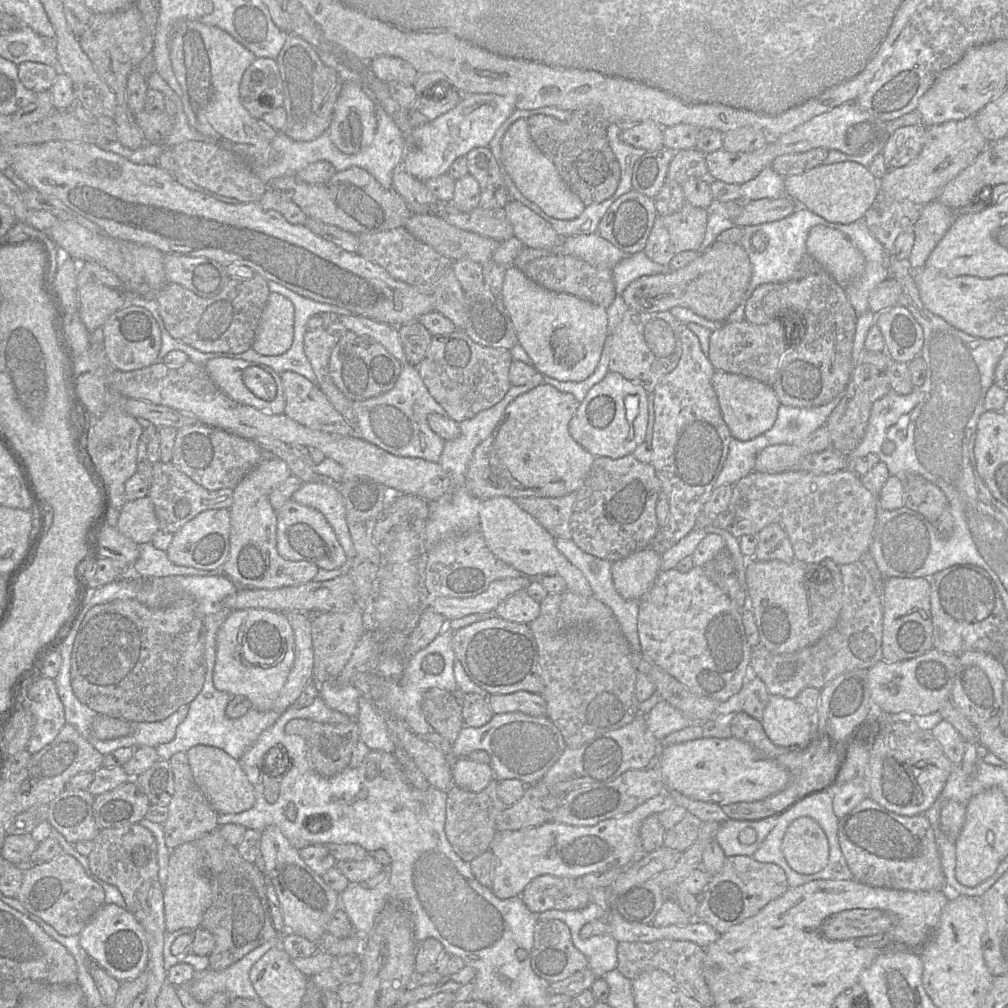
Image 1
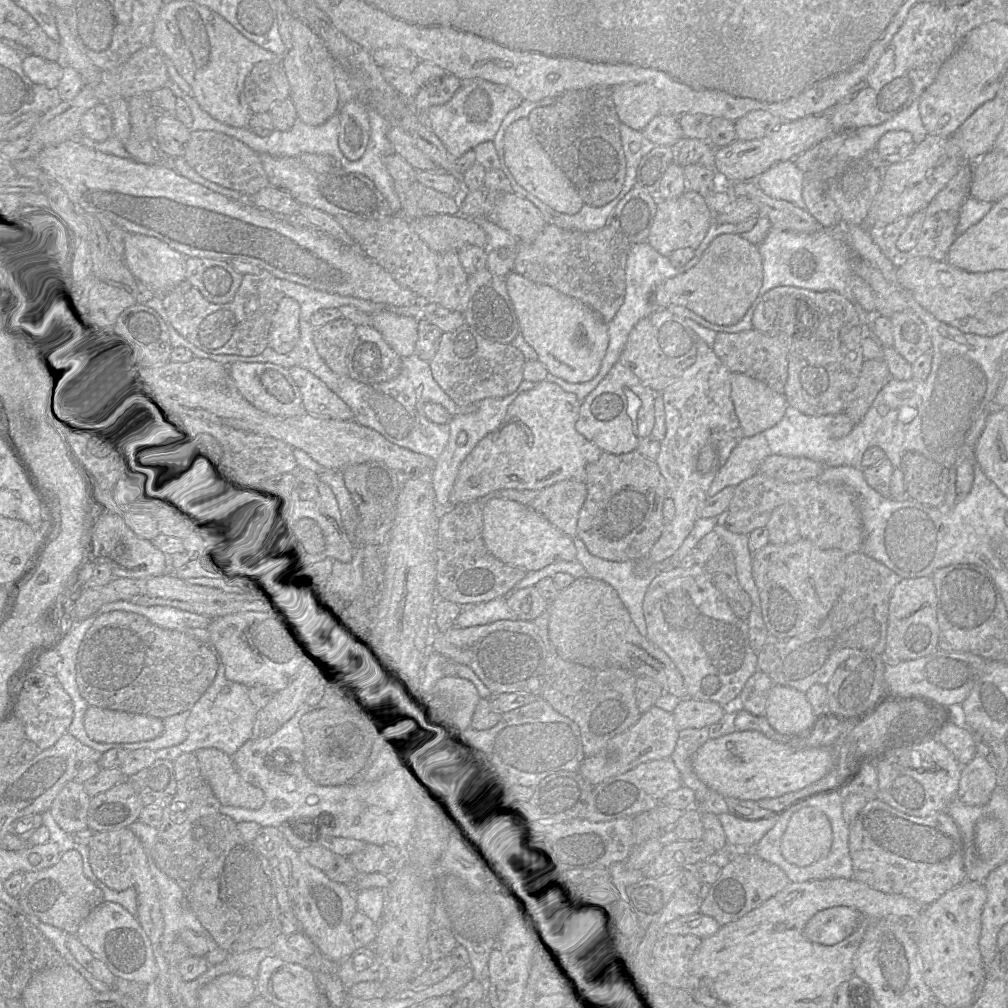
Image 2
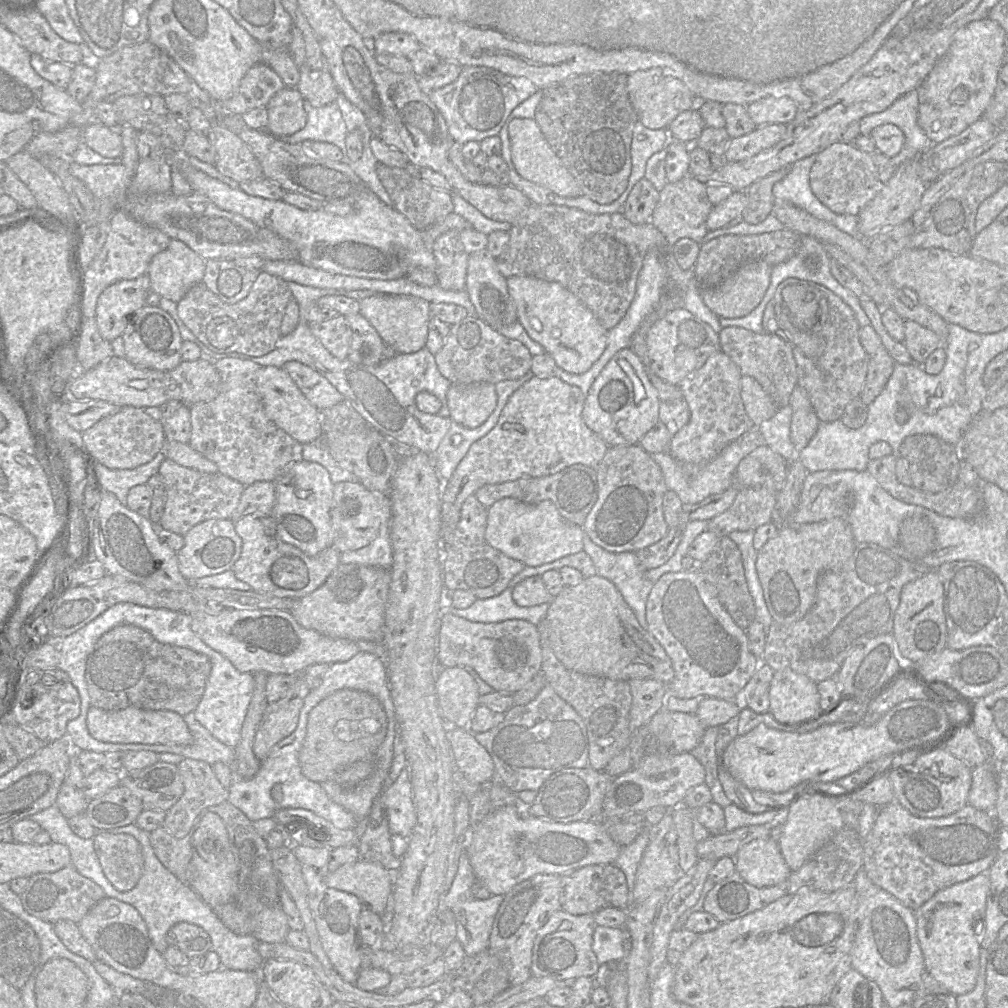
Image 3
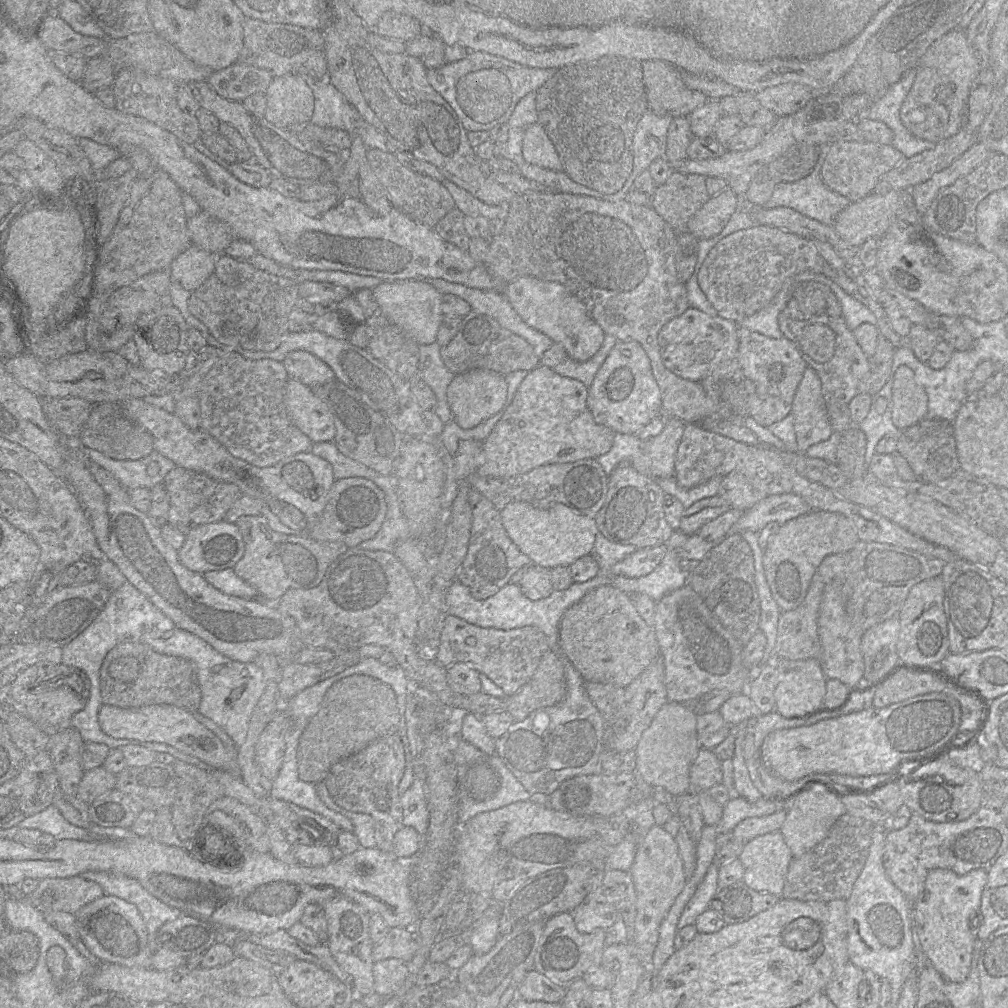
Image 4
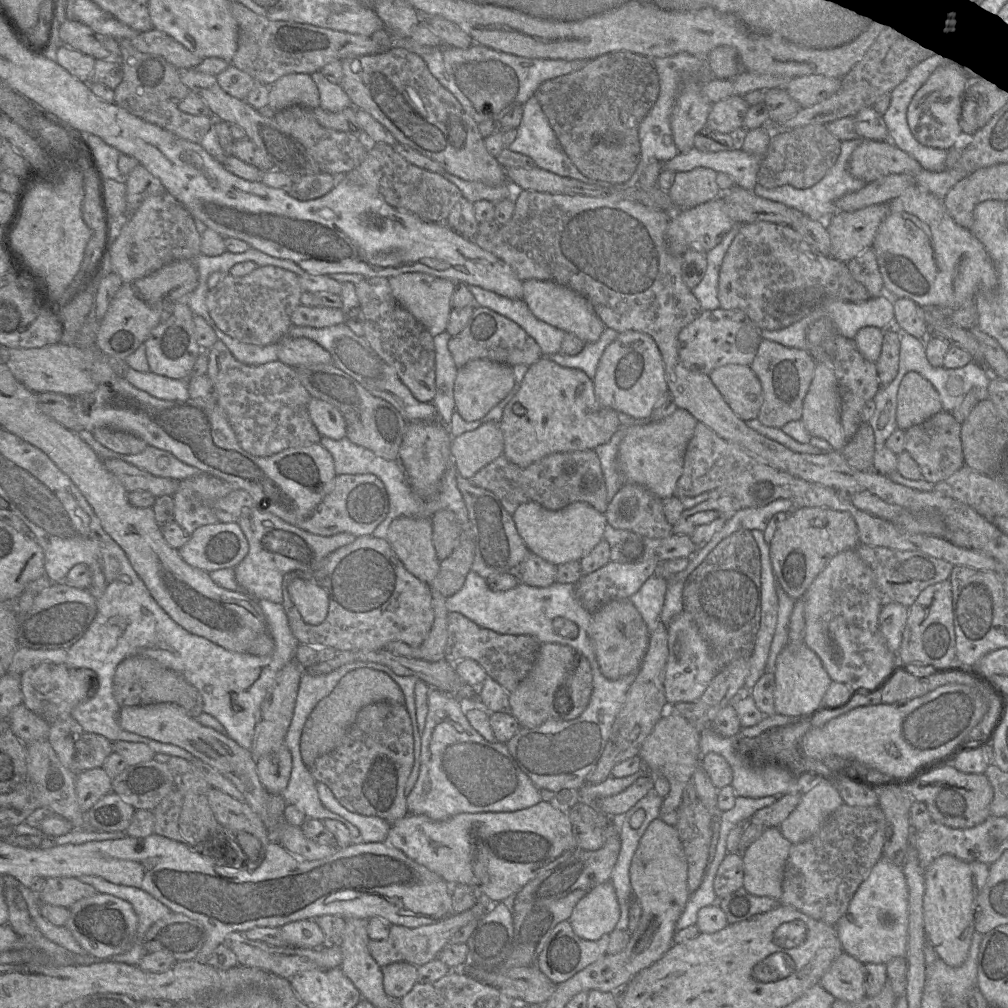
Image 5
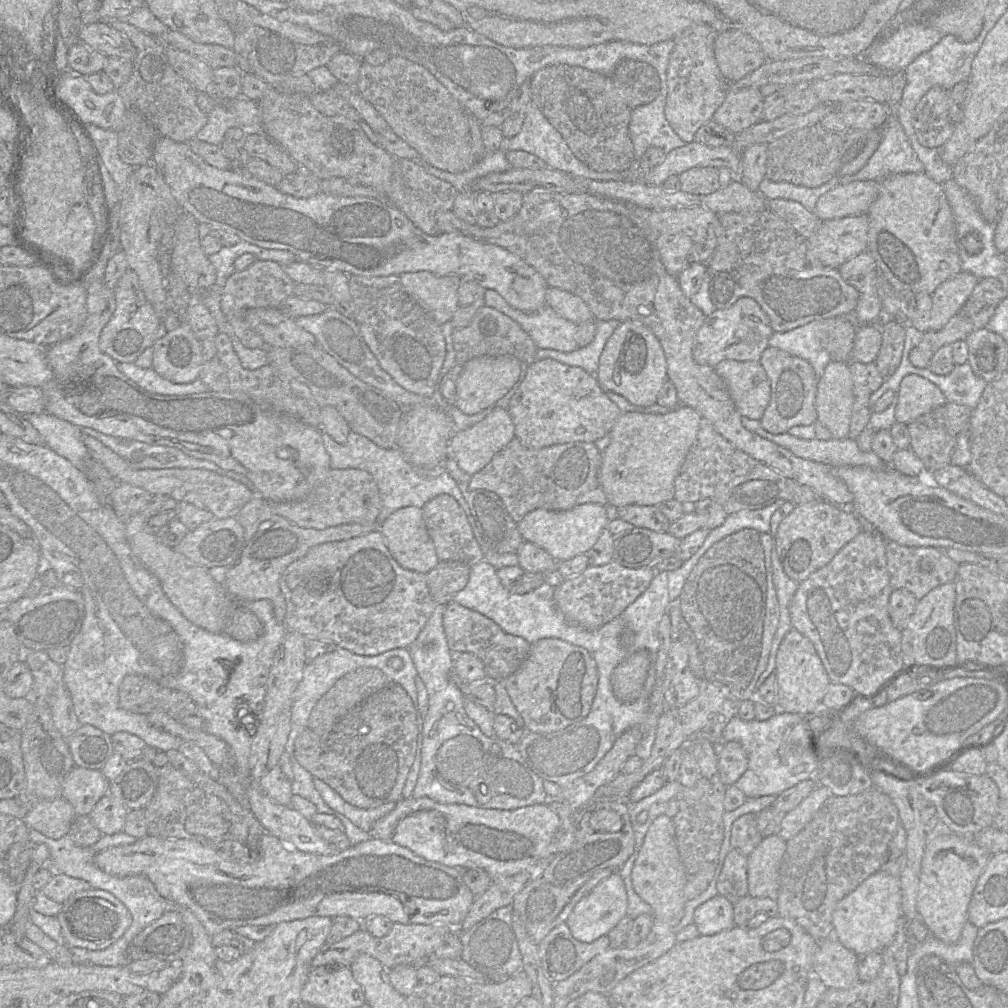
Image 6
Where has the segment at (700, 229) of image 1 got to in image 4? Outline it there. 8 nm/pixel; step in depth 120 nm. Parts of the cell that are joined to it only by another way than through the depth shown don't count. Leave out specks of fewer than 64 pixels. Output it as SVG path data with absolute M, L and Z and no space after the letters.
M673 172L654 192L650 206L678 234L686 232L690 218L710 199L705 185L706 177Z

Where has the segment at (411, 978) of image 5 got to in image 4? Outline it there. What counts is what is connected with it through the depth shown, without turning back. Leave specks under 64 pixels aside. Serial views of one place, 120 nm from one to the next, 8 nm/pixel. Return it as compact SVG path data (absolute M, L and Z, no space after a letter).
M389 958L373 965L374 991L382 996L399 989L408 974L407 963L401 959Z

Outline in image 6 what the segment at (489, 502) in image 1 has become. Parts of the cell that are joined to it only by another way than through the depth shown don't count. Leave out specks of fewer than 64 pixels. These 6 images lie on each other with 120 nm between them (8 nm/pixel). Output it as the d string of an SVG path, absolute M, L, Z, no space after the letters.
M586 503L566 511L535 509L527 513L517 525L524 541L543 548L557 562L561 562L585 554L606 528L610 516L611 510L607 506Z

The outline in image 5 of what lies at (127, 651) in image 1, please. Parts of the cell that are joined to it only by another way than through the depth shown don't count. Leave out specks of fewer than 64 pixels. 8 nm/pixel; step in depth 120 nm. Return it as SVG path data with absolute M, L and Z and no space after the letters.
M128 657L118 664L113 678L113 695L121 708L173 703L193 718L203 713L203 698L195 687L181 674L146 657Z

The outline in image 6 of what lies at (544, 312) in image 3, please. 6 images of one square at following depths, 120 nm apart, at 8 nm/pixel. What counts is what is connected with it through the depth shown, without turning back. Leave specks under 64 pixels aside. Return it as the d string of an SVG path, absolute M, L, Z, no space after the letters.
M549 287L545 294L545 303L558 315L576 325L595 320L586 303L567 291Z

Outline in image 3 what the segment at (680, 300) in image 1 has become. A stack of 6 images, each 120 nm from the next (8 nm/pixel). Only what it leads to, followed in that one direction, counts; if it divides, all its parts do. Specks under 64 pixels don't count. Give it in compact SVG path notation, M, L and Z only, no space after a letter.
M762 260L746 263L719 285L702 289L702 299L718 317L747 316L763 299L770 284L772 269Z

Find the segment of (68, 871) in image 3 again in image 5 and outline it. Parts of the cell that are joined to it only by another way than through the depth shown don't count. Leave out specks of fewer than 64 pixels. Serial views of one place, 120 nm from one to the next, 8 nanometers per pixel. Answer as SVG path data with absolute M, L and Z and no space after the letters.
M76 877L47 878L39 892L40 903L69 908L76 901L93 896L96 889Z

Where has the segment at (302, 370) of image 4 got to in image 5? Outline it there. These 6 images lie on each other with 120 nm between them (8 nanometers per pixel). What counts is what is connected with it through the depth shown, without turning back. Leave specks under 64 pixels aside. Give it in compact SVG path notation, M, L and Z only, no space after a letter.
M286 335L276 344L278 344L278 360L288 366L296 368L307 364L332 363L329 352L310 339Z

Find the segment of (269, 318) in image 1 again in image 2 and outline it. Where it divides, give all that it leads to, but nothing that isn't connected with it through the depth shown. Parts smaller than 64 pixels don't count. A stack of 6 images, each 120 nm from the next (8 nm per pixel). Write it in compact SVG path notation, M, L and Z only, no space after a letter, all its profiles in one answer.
M284 296L272 318L269 332L269 345L278 354L290 352L299 340L299 303L288 296Z

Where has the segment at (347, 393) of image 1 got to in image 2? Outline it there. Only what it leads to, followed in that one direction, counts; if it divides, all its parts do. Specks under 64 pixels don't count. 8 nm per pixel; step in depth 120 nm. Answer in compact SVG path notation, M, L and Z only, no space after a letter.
M371 325L355 328L347 354L347 375L361 383L376 384L396 378L402 358Z

